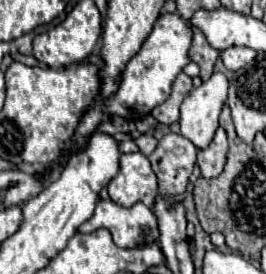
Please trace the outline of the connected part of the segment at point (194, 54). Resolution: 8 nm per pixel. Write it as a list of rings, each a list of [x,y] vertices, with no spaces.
[[[193,28],[193,46],[189,50],[189,58],[199,64],[200,77],[203,81],[206,81],[213,73],[213,66],[215,66],[215,60],[219,58],[219,50],[211,48],[209,42],[205,40],[205,36],[201,34],[199,28]]]

